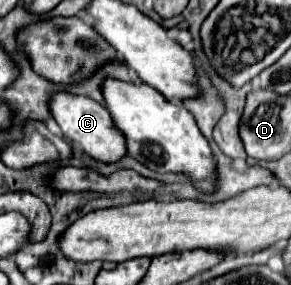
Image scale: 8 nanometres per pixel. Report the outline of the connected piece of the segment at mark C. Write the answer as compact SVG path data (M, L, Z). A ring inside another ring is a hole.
M58 92L58 94L54 94L50 98L50 110L52 110L54 120L58 122L62 134L68 140L80 144L86 150L86 154L92 156L94 160L112 164L112 162L118 162L124 156L128 156L124 134L118 132L112 116L110 116L110 112L102 104L94 102L92 98L70 94L70 92Z

